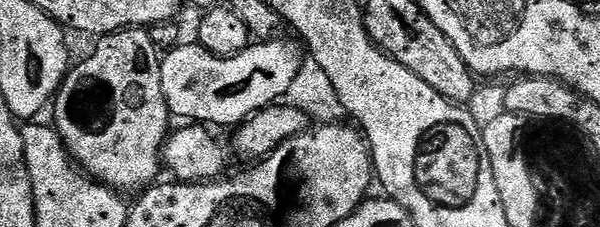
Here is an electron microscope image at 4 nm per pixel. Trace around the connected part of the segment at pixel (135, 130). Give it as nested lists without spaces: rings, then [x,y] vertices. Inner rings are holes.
[[[145,28],[117,30],[98,37],[96,42],[97,47],[78,66],[76,63],[62,80],[51,102],[51,122],[69,157],[88,177],[118,192],[141,192],[156,179],[153,177],[157,169],[162,169],[165,139],[171,133],[171,115],[160,80],[162,59]]]

